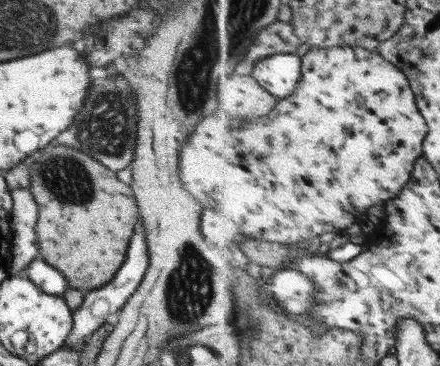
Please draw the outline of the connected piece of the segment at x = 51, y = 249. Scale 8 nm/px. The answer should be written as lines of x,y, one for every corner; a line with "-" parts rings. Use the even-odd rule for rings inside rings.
50,143
31,157
35,159
29,166
28,189
40,208
36,236
42,258
60,270
68,282
74,282
70,288
80,288
84,293
92,288
98,290
98,286
114,278
126,260
128,242
138,222
132,188
120,182
114,171
99,160
66,145
-
52,202
70,208
50,208

